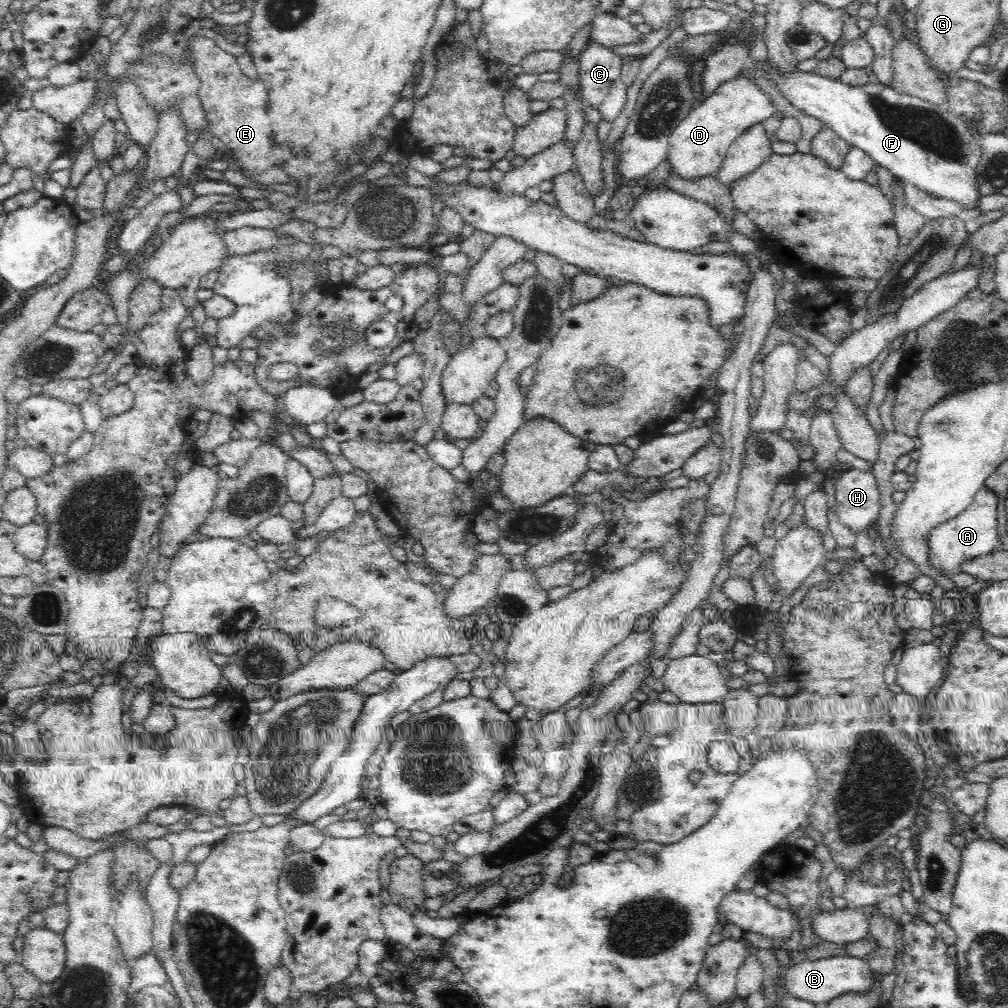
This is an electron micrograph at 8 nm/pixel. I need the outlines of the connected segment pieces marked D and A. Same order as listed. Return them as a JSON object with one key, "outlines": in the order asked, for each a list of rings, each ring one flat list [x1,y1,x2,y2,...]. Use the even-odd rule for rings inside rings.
{"outlines":[[[741,73,734,80,720,85,698,107,692,109,672,132,668,140,666,160,671,173,682,181,695,181,716,177,726,159,728,148,751,124,762,122,776,112,771,100,758,90,754,81]],[[982,487,974,496,972,504,960,514,937,524,929,534,931,547,930,565,944,568,952,576,959,564,967,560,992,553,999,545,998,537,998,502,1000,495,988,487]]]}

